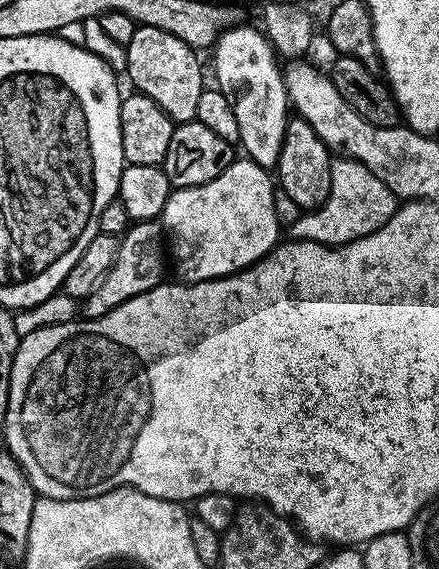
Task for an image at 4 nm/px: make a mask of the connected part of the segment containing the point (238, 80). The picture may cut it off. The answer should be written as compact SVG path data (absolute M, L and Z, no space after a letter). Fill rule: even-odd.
M238 25L224 31L211 48L213 75L217 78L216 90L231 101L239 124L239 147L252 163L266 169L276 168L279 149L283 149L283 137L291 118L289 95L285 91L282 68L277 68L278 56L266 38L264 30Z

